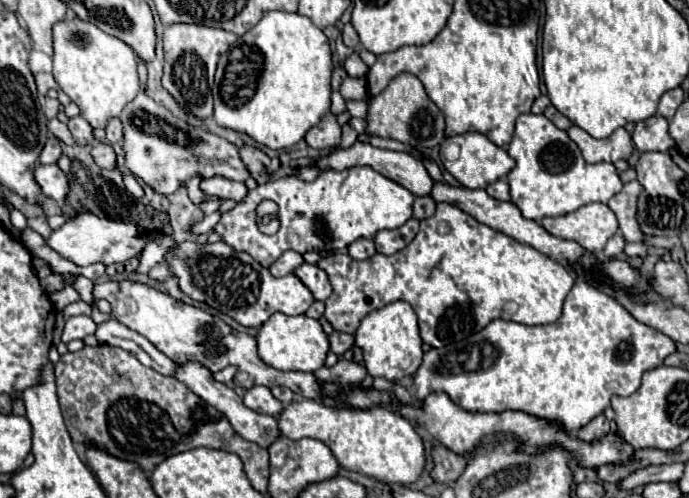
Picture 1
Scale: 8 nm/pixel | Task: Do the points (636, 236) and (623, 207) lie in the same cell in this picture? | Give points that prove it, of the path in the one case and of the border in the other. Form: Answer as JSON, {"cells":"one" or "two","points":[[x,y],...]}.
{"cells":"one","points":[[624,223]]}

